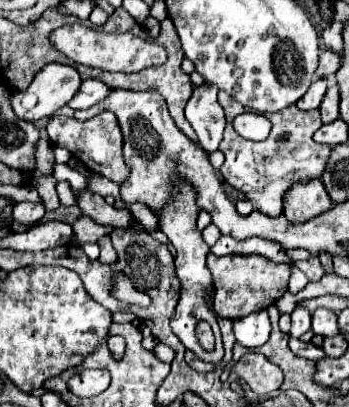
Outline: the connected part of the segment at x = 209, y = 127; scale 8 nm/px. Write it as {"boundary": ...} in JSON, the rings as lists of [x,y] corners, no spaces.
{"boundary":[[[203,84],[195,88],[191,100],[185,106],[185,118],[197,132],[201,148],[209,154],[217,150],[225,128],[225,116],[217,102],[217,92],[219,90],[215,90],[215,86]]]}

